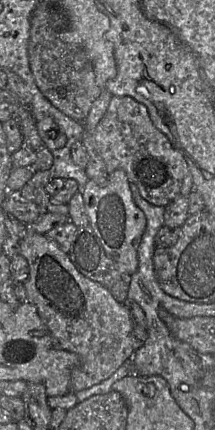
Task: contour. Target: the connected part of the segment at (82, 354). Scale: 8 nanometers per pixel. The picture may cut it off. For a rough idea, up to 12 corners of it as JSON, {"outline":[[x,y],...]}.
{"outline":[[30,228],[23,282],[53,347],[79,364],[70,392],[113,375],[134,321],[59,245]]}

